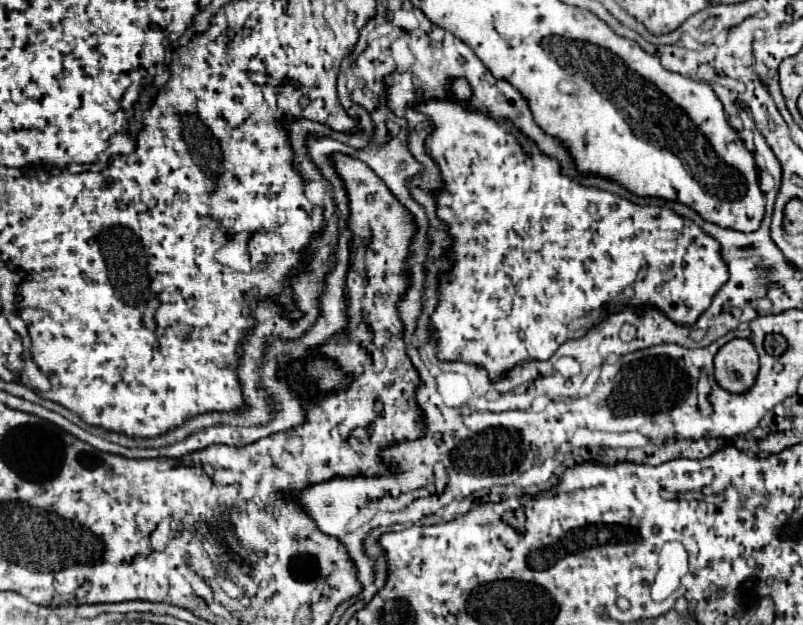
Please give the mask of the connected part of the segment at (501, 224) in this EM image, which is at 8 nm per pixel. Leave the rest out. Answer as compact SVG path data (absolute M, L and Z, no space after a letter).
M429 102L429 104L419 104L417 110L427 114L435 124L433 134L425 144L433 160L437 160L437 164L441 166L445 188L437 196L437 216L449 226L449 234L453 238L453 252L451 252L453 270L441 278L441 286L439 286L441 300L433 314L435 336L439 342L437 346L439 360L463 360L471 364L481 364L487 368L489 376L501 376L501 372L507 372L509 368L529 358L547 360L549 356L555 354L555 350L561 344L565 344L571 338L583 336L583 332L587 330L587 328L579 328L579 330L571 328L573 320L583 318L593 310L607 310L609 304L615 298L619 298L625 288L651 288L651 290L645 290L645 298L649 298L653 306L665 310L665 314L671 320L677 320L677 324L693 324L693 320L697 320L697 316L701 316L709 308L717 288L721 288L721 284L729 280L725 262L721 260L721 256L717 256L717 242L705 232L701 232L701 228L695 222L677 216L673 210L659 208L659 206L637 206L637 204L631 204L629 200L617 198L615 194L609 194L597 188L585 188L561 176L559 164L555 160L549 160L539 150L531 156L523 152L521 134L511 124L497 124L495 120L487 118L477 110L467 110L459 102Z

